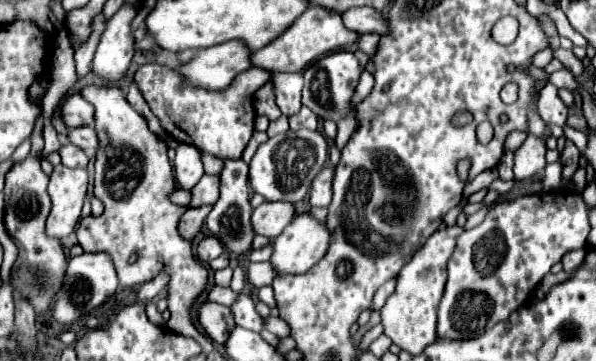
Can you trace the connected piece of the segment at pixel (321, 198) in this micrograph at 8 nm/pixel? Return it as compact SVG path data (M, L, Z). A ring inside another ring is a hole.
M324 167L318 177L314 179L312 183L312 189L310 189L310 205L312 207L326 207L330 205L330 199L332 199L332 177L334 177L334 171Z

